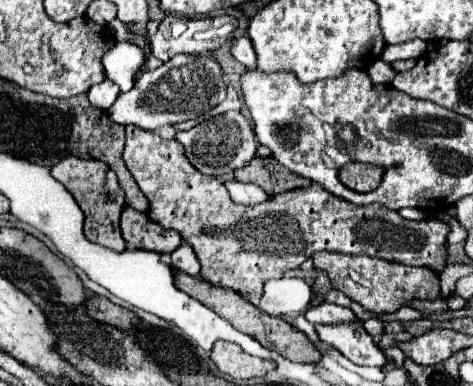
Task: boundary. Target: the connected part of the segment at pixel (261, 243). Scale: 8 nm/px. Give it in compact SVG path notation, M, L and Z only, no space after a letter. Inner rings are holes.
M128 125L124 161L128 171L134 175L136 183L140 185L140 189L150 201L148 217L166 229L178 231L182 239L190 243L192 249L196 251L202 263L200 277L214 285L234 289L244 297L260 295L268 279L282 277L286 271L300 267L306 259L310 259L312 253L320 249L332 249L332 251L350 253L350 255L370 255L370 257L380 257L396 263L430 267L434 269L434 273L442 273L442 269L446 267L446 259L448 259L446 235L450 227L438 219L406 221L404 217L400 217L398 211L390 211L378 203L362 207L362 205L342 201L340 197L330 195L318 183L312 183L306 189L294 189L294 191L274 195L266 203L258 203L254 211L248 211L246 205L236 205L230 199L226 187L216 177L206 177L200 171L196 171L186 159L184 149L176 139L162 139L158 133L138 129L136 125ZM244 229L260 229L260 233L258 237L252 237Z

